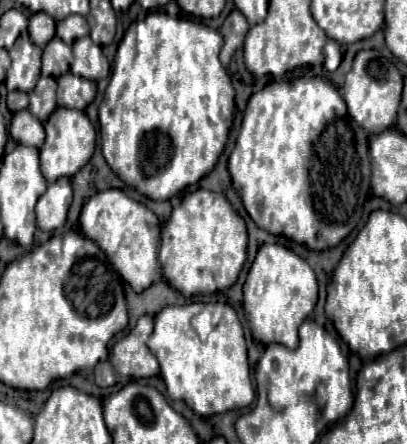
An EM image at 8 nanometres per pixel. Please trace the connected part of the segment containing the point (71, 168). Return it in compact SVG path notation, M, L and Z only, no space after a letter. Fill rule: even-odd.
M56 108L44 124L46 142L40 148L40 168L48 182L54 182L62 176L74 176L94 154L96 130L90 124L84 112L74 112L72 108Z

